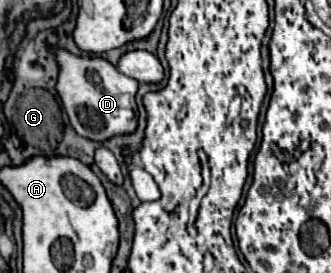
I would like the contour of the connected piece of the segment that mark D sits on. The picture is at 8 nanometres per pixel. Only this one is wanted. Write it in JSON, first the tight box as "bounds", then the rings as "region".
{"bounds":[52,47,136,143],"region":[[[52,47],[52,51],[56,55],[56,63],[60,69],[56,79],[56,91],[64,103],[70,125],[76,129],[78,135],[102,143],[112,135],[124,135],[136,129],[136,79],[122,75],[110,61],[106,61],[100,55],[74,55],[62,47]]]}

